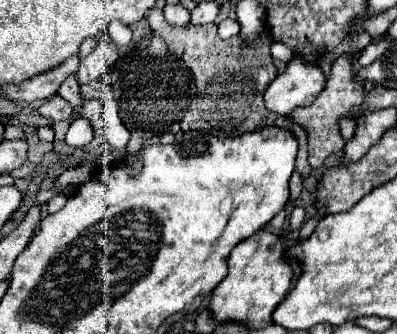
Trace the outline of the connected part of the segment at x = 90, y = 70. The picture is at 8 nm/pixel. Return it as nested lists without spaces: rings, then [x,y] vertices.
[[[98,40],[96,48],[80,60],[80,68],[76,72],[76,80],[80,84],[90,84],[98,80],[108,66],[112,66],[118,60],[118,48],[112,40]]]

